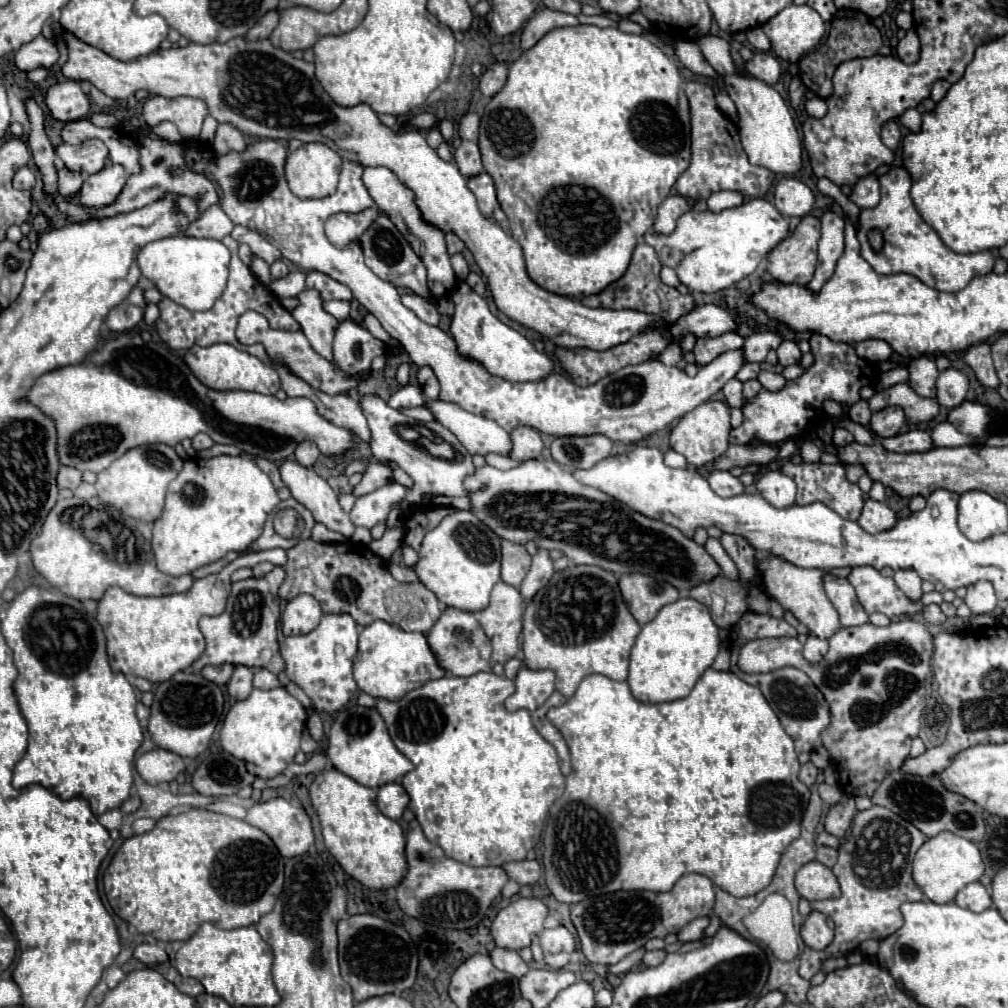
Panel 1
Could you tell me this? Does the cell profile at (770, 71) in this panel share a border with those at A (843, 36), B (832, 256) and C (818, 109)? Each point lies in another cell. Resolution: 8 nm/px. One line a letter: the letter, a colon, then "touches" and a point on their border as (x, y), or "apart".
A: apart
B: apart
C: apart

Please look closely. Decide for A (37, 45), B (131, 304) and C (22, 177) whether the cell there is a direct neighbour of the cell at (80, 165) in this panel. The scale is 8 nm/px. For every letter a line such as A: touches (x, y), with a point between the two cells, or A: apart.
A: apart
B: apart
C: apart

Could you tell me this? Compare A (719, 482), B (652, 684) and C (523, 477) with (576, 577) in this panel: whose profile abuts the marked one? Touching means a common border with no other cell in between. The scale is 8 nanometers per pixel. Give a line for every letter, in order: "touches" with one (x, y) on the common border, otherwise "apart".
A: apart
B: touches (629, 653)
C: touches (598, 566)

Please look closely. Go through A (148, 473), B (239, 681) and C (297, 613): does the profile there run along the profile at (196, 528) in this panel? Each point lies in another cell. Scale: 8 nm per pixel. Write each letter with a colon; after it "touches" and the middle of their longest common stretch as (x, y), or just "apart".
A: touches (166, 491)
B: apart
C: apart

